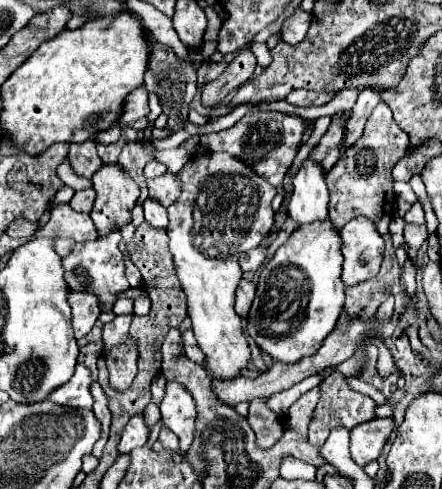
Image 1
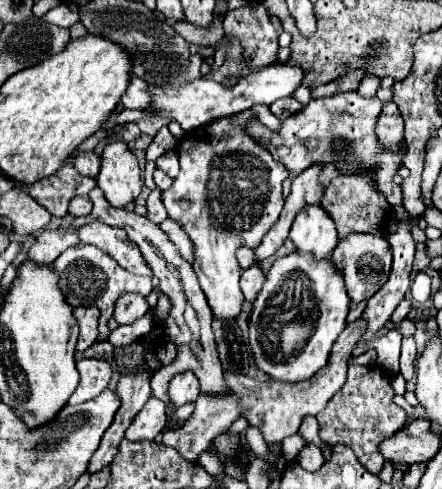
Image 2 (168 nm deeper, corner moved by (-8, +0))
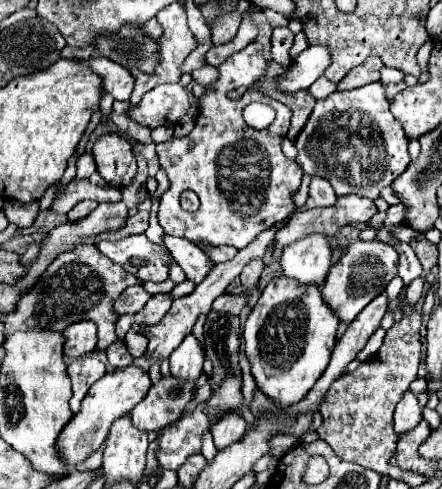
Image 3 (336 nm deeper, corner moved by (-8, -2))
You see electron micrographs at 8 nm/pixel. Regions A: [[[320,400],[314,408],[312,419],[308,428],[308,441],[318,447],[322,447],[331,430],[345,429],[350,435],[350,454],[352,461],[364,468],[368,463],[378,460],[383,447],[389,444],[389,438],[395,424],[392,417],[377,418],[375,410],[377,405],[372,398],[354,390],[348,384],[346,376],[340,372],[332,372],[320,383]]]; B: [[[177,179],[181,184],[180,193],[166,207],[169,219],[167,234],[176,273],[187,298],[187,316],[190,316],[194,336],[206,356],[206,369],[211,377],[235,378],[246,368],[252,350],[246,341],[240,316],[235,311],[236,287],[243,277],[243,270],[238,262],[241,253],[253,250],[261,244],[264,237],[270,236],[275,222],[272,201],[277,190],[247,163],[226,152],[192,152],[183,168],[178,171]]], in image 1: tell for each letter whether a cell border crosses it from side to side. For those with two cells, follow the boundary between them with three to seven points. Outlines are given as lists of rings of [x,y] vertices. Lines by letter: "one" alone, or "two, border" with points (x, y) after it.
A: two, border (376, 416), (373, 420), (358, 424), (349, 431)
B: one

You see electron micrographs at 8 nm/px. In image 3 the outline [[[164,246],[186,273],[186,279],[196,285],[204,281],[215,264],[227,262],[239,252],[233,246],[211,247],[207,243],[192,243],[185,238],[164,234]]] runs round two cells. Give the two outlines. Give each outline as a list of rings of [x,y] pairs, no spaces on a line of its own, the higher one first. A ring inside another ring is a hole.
[[[164,234],[164,246],[173,256],[173,260],[184,270],[186,279],[192,280],[196,285],[204,281],[204,278],[214,269],[215,263],[198,248],[197,243]]]
[[[197,243],[197,246],[203,250],[215,264],[227,262],[227,260],[234,258],[234,256],[239,252],[238,249],[233,248],[233,246],[227,245],[211,247],[207,245],[207,243]]]

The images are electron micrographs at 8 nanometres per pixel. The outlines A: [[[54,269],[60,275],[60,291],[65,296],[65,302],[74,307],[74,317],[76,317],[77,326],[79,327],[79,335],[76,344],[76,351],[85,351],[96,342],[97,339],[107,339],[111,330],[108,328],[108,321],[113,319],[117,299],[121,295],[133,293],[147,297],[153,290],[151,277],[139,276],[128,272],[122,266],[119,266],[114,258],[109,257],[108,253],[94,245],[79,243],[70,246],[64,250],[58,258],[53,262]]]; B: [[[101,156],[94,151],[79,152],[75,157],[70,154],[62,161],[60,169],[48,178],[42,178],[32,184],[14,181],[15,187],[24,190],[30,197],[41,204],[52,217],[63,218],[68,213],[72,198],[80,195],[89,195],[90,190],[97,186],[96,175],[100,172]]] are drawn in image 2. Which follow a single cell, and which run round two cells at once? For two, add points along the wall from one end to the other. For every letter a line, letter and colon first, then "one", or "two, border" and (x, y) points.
A: two, border (74, 307), (77, 305), (94, 305), (99, 310), (98, 338)
B: two, border (75, 157), (73, 164), (75, 169), (81, 175), (94, 179)

